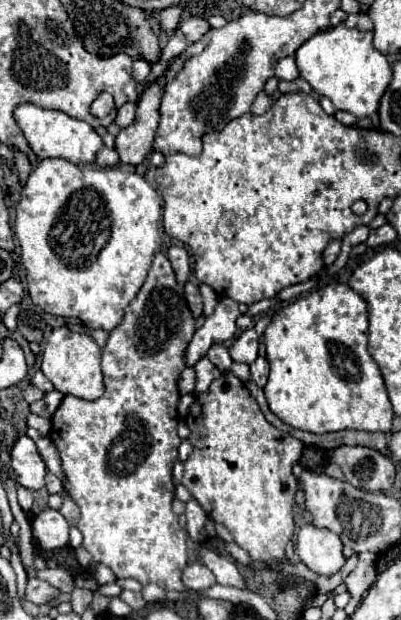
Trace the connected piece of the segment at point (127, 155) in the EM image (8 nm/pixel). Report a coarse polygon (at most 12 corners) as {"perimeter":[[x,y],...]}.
{"perimeter":[[165,73],[137,101],[135,123],[121,129],[115,149],[139,165],[153,153]]}

